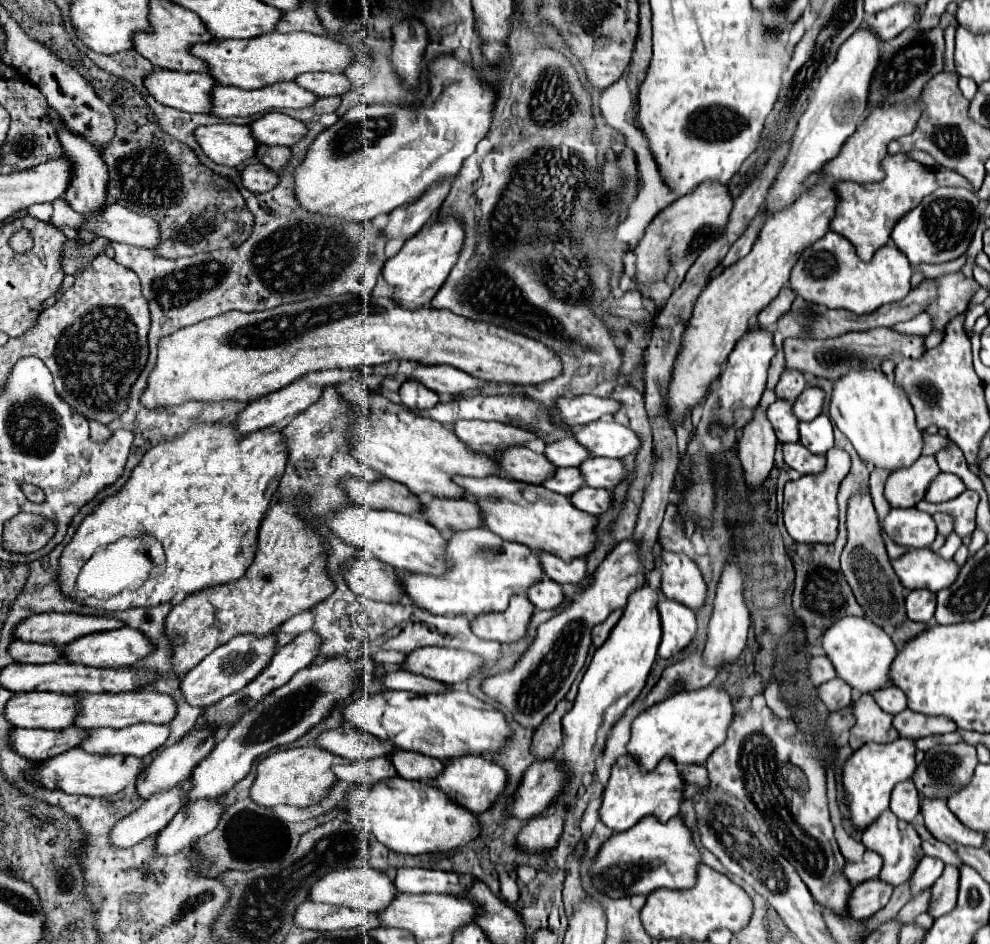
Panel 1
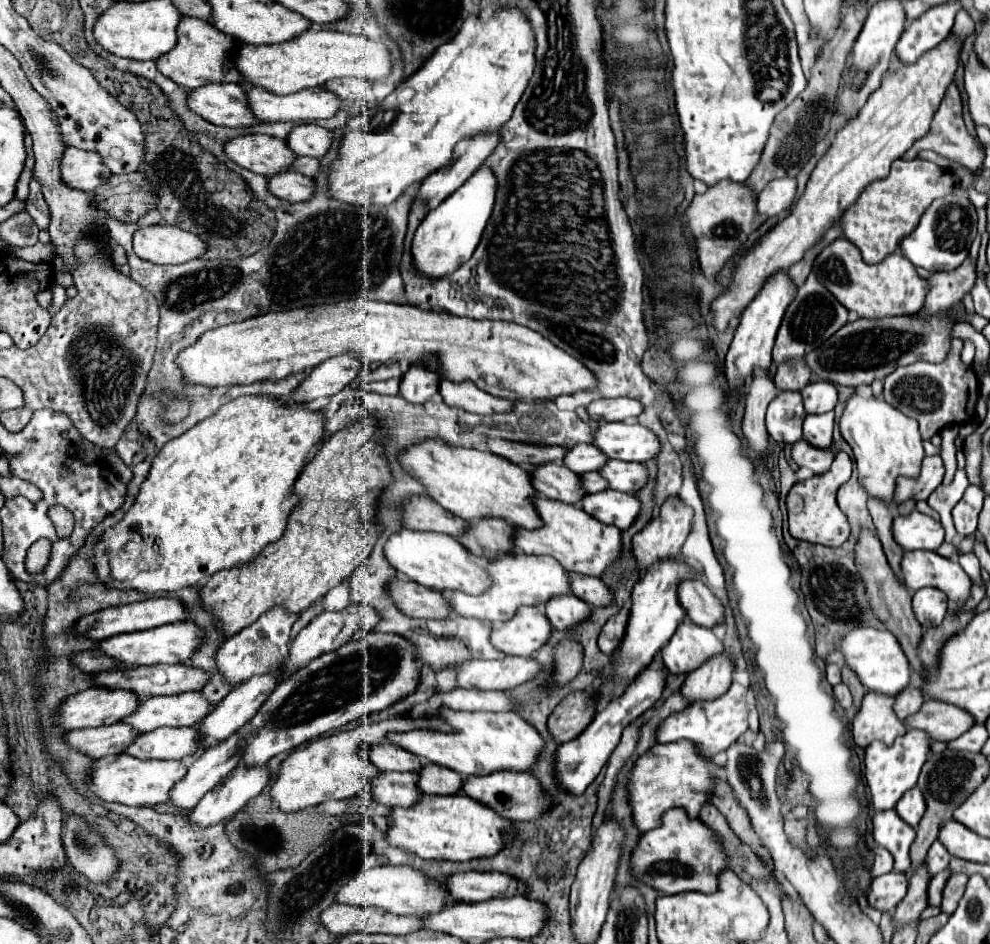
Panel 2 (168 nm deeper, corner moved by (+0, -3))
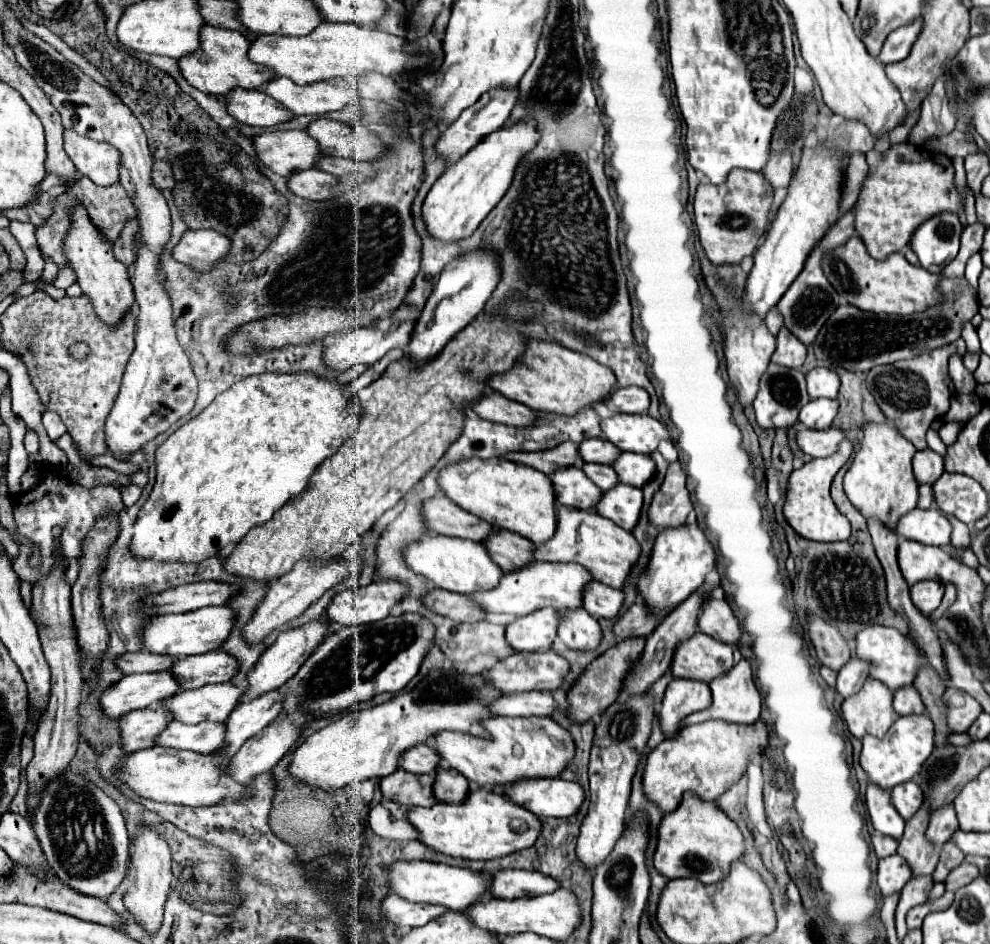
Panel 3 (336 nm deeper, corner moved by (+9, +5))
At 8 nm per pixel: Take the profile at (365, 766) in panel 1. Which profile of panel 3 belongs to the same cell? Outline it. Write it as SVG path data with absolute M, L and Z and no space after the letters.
M404 769L394 771L382 779L382 795L394 803L408 807L432 807L434 775L414 775Z

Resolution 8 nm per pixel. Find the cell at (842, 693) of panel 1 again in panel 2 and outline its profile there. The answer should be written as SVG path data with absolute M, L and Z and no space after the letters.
M839 683L837 687L833 687L833 695L835 695L837 703L839 703L845 711L853 709L853 703L851 703L851 693L849 693L849 687L847 687L845 683Z

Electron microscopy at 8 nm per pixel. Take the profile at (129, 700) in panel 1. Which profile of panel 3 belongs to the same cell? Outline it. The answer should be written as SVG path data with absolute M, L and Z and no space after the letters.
M220 683L180 691L162 703L174 713L174 719L182 723L202 723L202 721L224 723L224 719L228 719L234 707L238 707L240 695L244 695L244 689L232 683Z

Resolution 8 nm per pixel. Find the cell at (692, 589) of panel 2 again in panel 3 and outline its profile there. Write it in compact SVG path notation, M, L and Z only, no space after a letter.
M706 599L700 619L698 619L698 629L718 641L724 641L728 645L738 645L742 631L740 623L732 611L732 607L726 601L716 601L716 599Z

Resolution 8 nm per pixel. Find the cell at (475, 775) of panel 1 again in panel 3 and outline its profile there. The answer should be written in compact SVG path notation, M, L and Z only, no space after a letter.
M526 779L500 789L538 817L570 817L584 803L584 789L564 779Z

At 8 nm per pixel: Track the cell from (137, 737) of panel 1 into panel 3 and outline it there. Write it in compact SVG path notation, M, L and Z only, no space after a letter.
M172 721L168 729L158 737L162 747L188 749L196 753L212 753L224 741L224 723L204 721L198 725L186 725L180 721Z

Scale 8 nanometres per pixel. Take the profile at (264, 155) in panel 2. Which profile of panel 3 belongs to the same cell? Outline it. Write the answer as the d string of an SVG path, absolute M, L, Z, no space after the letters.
M268 131L254 137L254 147L262 163L284 177L312 169L324 157L316 139L306 131Z

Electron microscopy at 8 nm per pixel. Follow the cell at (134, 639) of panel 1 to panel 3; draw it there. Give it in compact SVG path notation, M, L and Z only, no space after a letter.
M226 605L202 607L180 615L162 615L158 619L152 619L152 623L144 629L144 649L150 653L162 653L172 657L188 657L188 655L202 655L208 651L216 651L228 639L234 623L236 623L236 611Z

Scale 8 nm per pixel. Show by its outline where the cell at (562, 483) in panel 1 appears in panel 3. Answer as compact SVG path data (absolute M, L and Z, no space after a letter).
M584 463L584 473L602 489L602 491L610 491L612 487L616 487L618 479L616 479L616 471L612 471L610 465L596 465L596 463Z

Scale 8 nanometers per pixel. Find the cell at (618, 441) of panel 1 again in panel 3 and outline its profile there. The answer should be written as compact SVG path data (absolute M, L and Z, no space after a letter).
M614 415L604 419L602 435L622 451L646 455L658 449L660 439L670 439L668 427L650 415Z

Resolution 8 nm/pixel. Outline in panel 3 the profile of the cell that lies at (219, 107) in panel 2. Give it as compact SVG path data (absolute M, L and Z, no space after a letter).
M234 89L226 95L228 113L244 125L254 127L274 127L290 121L294 115L276 99L264 95L262 91L242 91Z

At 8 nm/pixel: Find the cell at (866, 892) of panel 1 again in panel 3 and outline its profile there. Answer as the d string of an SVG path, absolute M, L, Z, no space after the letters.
M898 853L892 857L880 859L876 883L882 891L882 895L902 891L902 887L908 883L910 877L912 877L912 869L908 869L908 863Z

